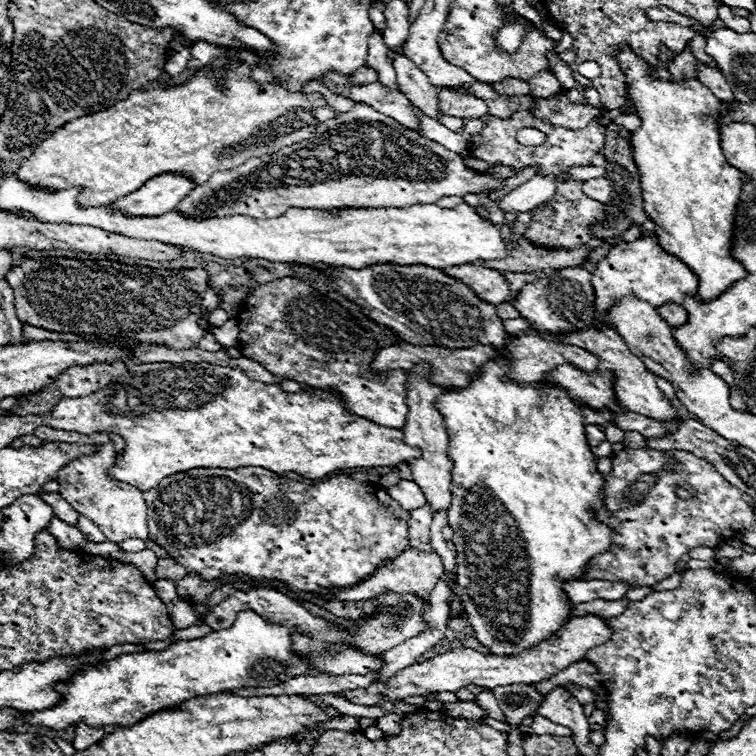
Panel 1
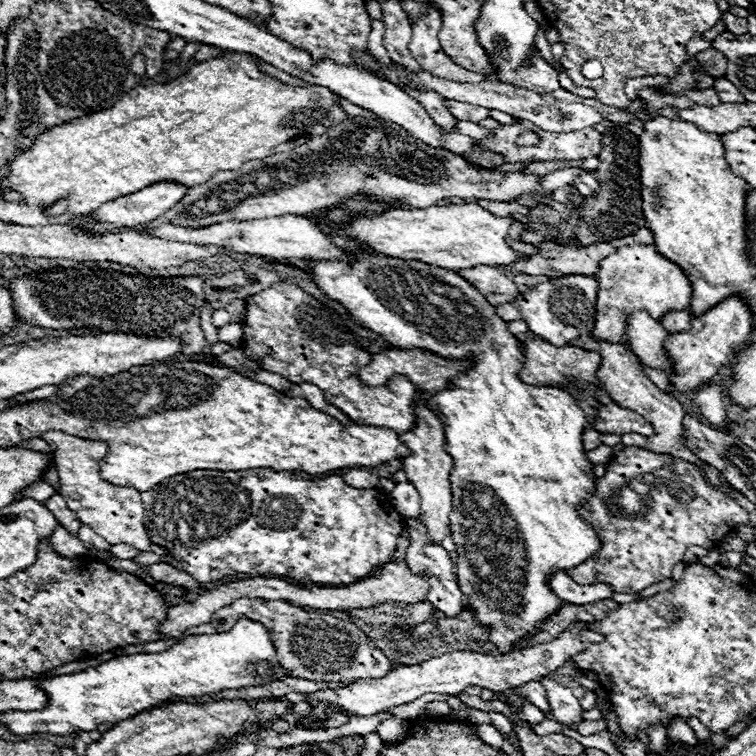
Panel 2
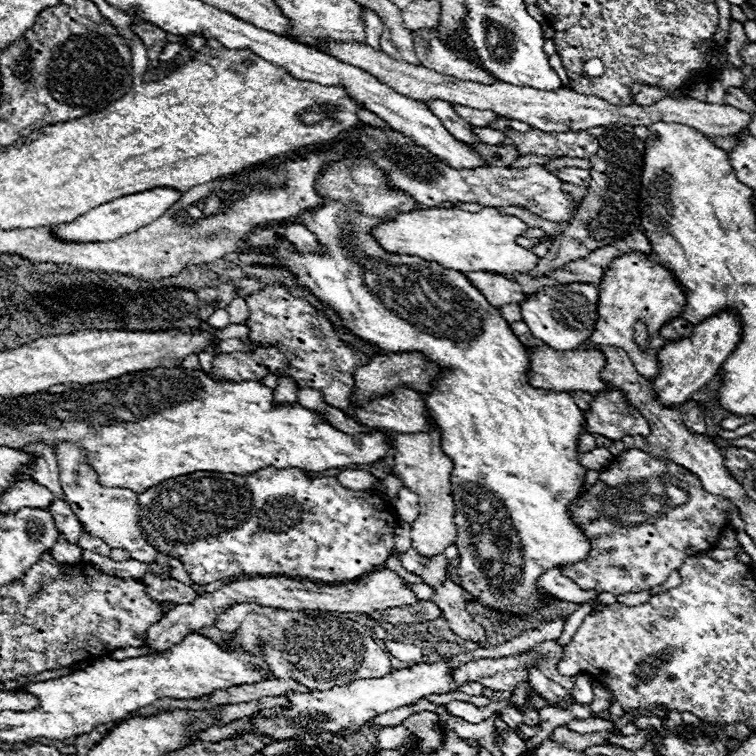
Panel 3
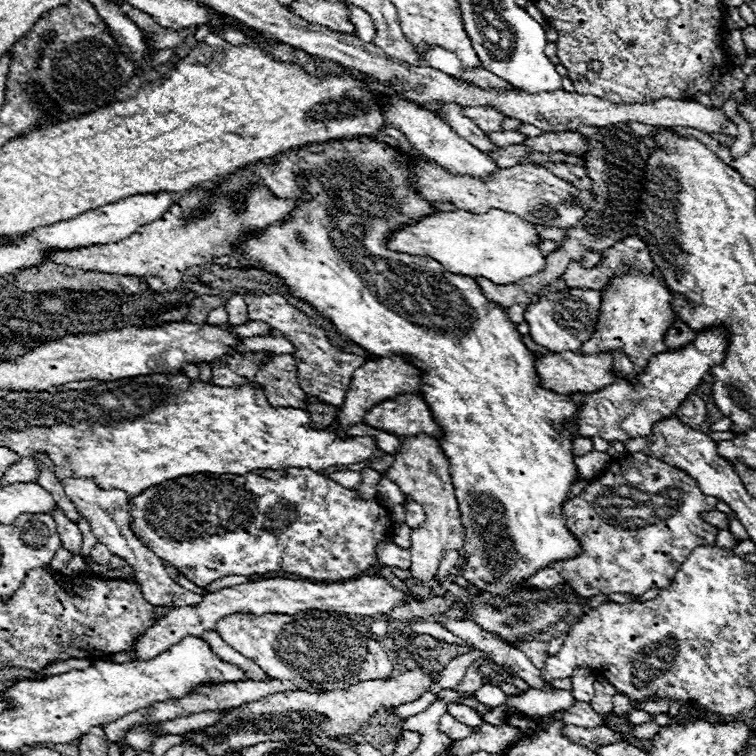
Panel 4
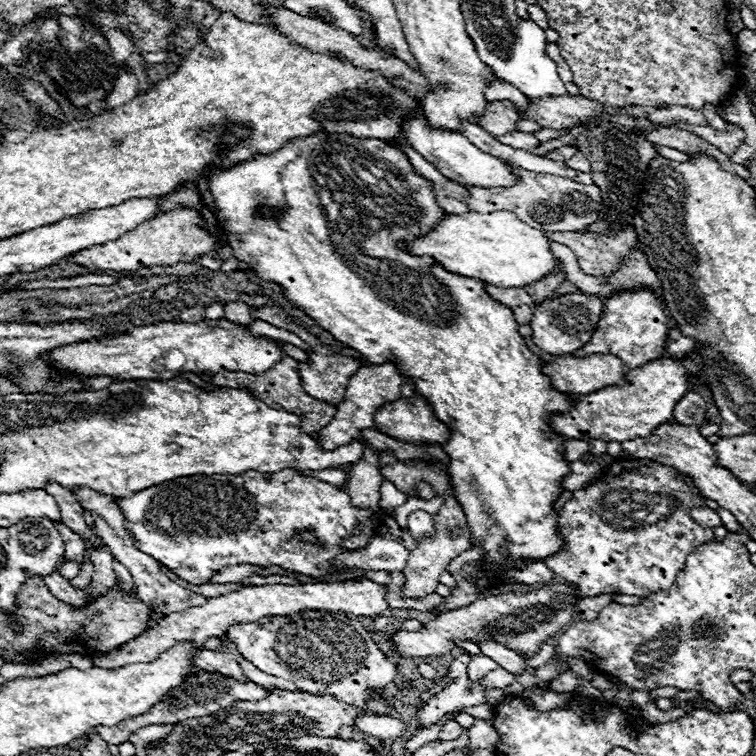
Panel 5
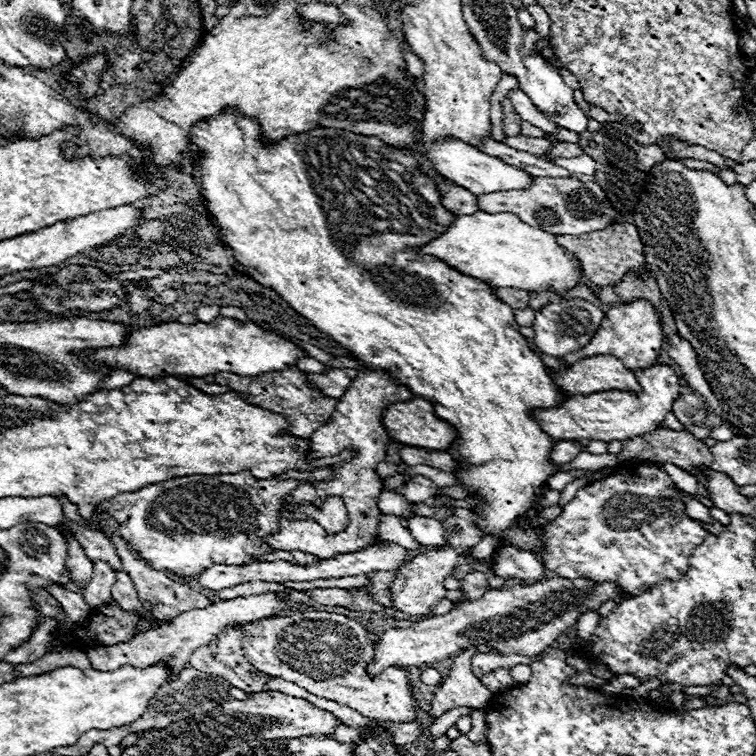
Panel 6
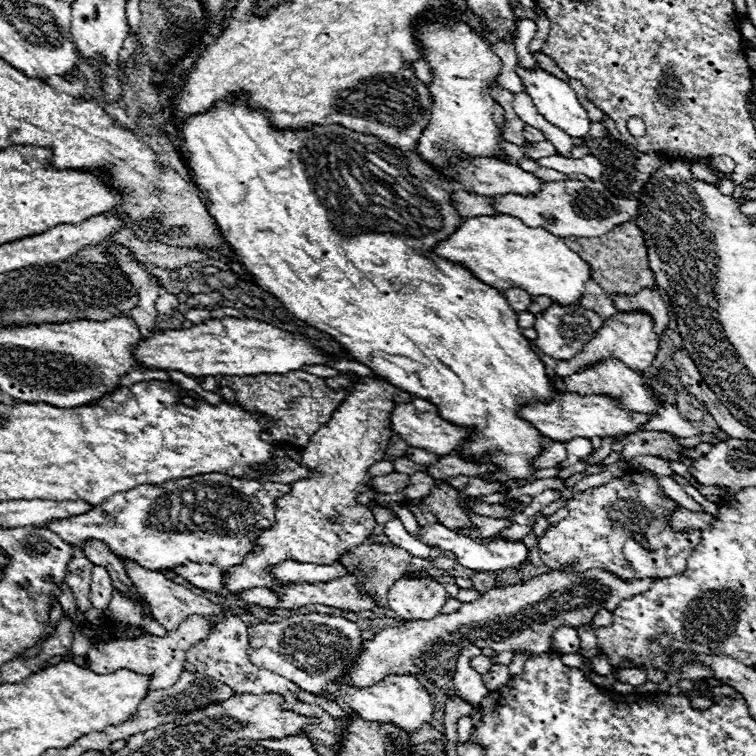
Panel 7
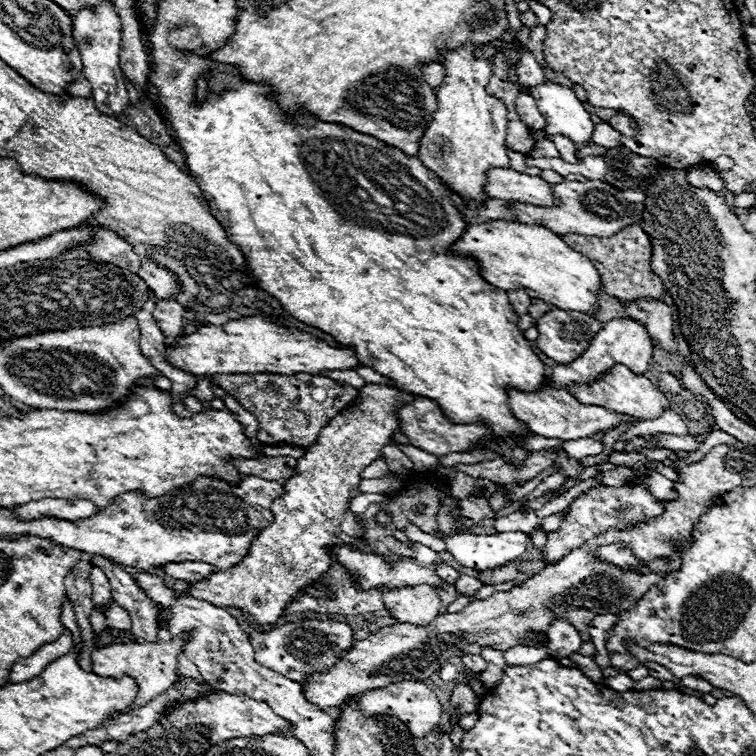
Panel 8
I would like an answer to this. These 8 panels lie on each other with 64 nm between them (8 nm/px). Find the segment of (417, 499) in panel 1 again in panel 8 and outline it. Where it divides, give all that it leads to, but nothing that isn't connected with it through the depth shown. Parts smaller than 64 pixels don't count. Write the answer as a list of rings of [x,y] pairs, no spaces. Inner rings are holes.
[[[502,532],[496,536],[456,534],[444,542],[446,552],[450,552],[462,566],[482,572],[522,558],[526,554],[528,536],[522,532]]]

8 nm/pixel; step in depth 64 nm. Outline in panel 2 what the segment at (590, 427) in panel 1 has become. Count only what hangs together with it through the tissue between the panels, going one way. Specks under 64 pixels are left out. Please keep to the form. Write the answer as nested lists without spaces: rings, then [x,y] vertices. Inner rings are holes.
[[[586,428],[584,430],[584,434],[582,434],[582,444],[584,444],[584,448],[586,450],[592,450],[592,448],[596,448],[596,446],[600,446],[600,432],[596,432],[594,428]]]

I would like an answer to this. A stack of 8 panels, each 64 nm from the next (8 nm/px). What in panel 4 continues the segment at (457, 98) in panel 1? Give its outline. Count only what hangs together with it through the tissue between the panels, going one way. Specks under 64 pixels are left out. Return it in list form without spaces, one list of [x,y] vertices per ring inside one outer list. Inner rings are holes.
[[[476,106],[476,108],[462,108],[464,116],[470,118],[480,130],[484,132],[504,132],[502,122],[506,114],[500,110],[494,110],[492,106]]]

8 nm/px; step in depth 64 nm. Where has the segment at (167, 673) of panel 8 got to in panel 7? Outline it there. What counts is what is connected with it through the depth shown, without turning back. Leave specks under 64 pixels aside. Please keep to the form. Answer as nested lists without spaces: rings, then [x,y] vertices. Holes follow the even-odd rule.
[[[190,616],[186,622],[178,626],[178,630],[168,632],[164,638],[138,636],[134,640],[114,640],[114,642],[92,646],[86,654],[86,660],[88,660],[88,668],[94,672],[116,672],[116,670],[128,668],[128,670],[146,674],[150,676],[148,692],[164,690],[164,688],[170,688],[174,682],[178,682],[188,648],[206,636],[208,636],[208,622],[202,616]]]

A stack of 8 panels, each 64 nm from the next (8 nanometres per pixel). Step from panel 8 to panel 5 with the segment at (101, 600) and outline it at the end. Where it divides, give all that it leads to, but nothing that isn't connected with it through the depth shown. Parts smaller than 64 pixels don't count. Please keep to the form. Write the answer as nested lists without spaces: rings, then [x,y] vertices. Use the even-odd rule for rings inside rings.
[[[94,552],[90,556],[92,564],[94,564],[94,574],[92,574],[92,582],[84,588],[86,596],[92,600],[96,596],[108,594],[108,590],[116,584],[116,574],[112,570],[112,554],[110,552]]]

